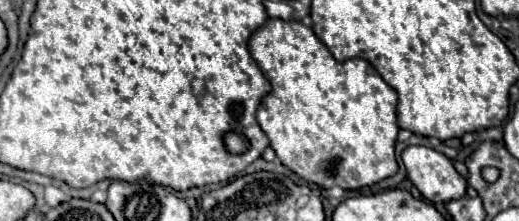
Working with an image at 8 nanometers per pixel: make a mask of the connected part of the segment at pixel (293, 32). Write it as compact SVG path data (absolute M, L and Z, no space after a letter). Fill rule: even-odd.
M269 19L257 29L249 39L249 51L271 83L271 93L261 99L257 109L257 123L285 167L323 189L335 185L343 189L361 189L399 171L395 159L395 141L399 133L397 91L389 87L367 61L349 59L339 63L311 27L299 21L281 19Z

